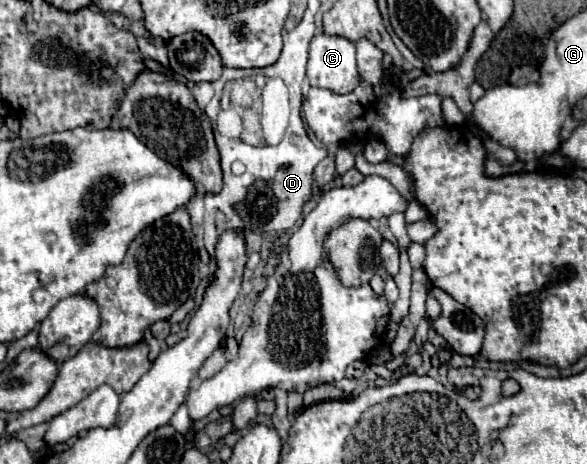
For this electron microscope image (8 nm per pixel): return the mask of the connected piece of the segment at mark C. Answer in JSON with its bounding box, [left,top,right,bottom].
[306,30,362,94]

